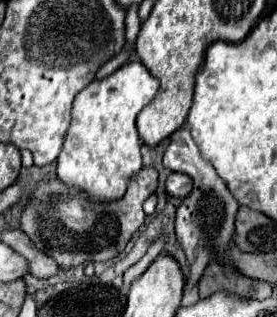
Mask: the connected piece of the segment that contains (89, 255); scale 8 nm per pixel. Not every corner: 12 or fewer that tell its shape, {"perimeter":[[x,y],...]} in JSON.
{"perimeter":[[158,171],[120,201],[42,179],[20,215],[30,241],[68,271],[114,259],[144,223]]}

